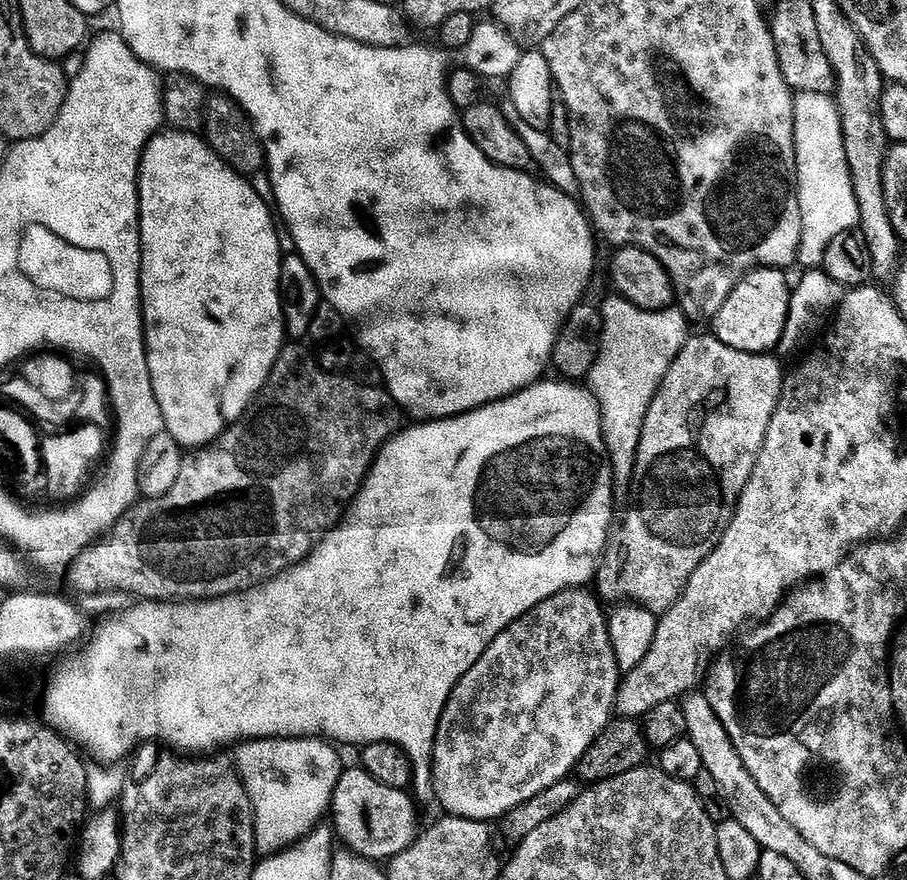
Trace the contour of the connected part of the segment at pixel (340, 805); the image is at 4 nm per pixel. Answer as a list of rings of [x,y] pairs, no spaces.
[[[355,766],[352,769],[349,767],[337,784],[330,807],[330,820],[331,818],[333,820],[331,823],[334,825],[335,835],[339,839],[341,836],[345,840],[343,843],[359,856],[375,862],[391,861],[392,857],[405,852],[418,839],[416,808],[407,795],[409,793],[405,789],[384,785],[360,766]]]

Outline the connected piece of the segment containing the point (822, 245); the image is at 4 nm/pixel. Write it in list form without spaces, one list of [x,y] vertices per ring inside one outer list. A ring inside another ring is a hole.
[[[801,92],[795,95],[795,148],[796,148],[796,193],[800,202],[800,215],[803,218],[803,238],[797,252],[797,261],[803,269],[814,270],[823,263],[827,246],[838,236],[859,223],[859,206],[849,164],[840,111],[837,101],[829,94]]]

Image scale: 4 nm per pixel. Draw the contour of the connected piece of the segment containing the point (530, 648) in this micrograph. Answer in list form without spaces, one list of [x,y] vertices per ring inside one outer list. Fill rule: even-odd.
[[[570,588],[565,592],[554,594],[549,600],[543,600],[538,606],[531,608],[509,628],[502,630],[502,634],[498,634],[498,638],[490,642],[490,646],[481,654],[478,662],[474,662],[470,670],[466,670],[464,677],[456,683],[442,710],[442,718],[438,722],[436,741],[430,757],[432,784],[436,787],[436,796],[440,799],[440,804],[444,807],[443,811],[447,815],[485,822],[492,822],[495,816],[505,817],[520,804],[526,803],[528,799],[534,798],[535,795],[565,779],[597,737],[608,728],[615,711],[616,694],[622,679],[622,671],[617,664],[611,644],[606,612],[603,612],[600,606],[602,606],[601,601],[592,592],[588,593],[588,590]]]

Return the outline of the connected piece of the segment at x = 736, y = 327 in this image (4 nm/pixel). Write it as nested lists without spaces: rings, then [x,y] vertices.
[[[757,268],[741,278],[726,298],[726,306],[714,317],[714,335],[734,350],[771,353],[776,343],[783,341],[790,324],[788,304],[793,303],[790,280],[779,268]]]

